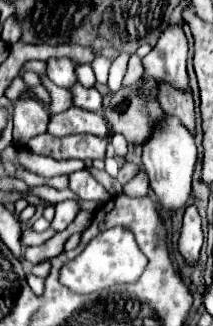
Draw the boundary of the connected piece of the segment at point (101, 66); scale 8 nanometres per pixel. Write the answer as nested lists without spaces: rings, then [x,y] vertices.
[[[97,56],[93,62],[91,62],[93,70],[95,70],[96,81],[106,85],[111,66],[111,60],[103,58],[103,56]]]

